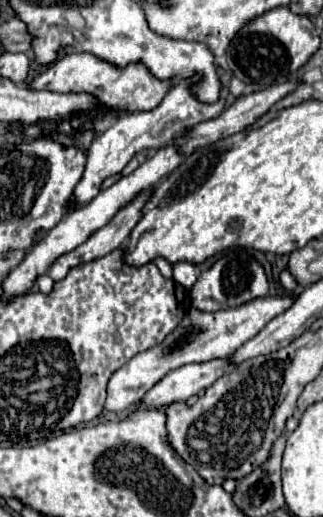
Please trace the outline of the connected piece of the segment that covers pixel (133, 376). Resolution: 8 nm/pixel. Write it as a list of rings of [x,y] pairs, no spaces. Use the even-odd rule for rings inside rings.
[[[263,296],[245,302],[243,306],[217,310],[217,312],[201,312],[191,308],[179,326],[161,342],[131,358],[125,366],[121,366],[107,384],[107,400],[105,408],[111,412],[123,412],[133,408],[167,372],[181,368],[191,362],[207,362],[213,358],[231,356],[241,344],[253,338],[269,320],[285,312],[295,302],[293,296]]]

